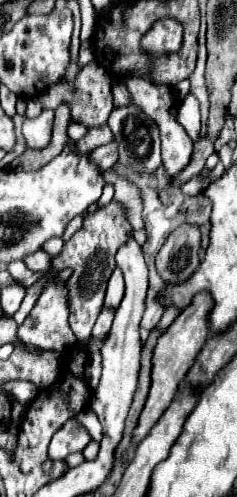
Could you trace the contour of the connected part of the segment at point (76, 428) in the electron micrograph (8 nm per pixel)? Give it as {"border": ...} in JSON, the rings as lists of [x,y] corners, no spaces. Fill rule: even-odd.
{"border":[[[67,421],[49,443],[49,459],[65,459],[69,453],[83,451],[91,441],[87,429],[77,421]]]}

